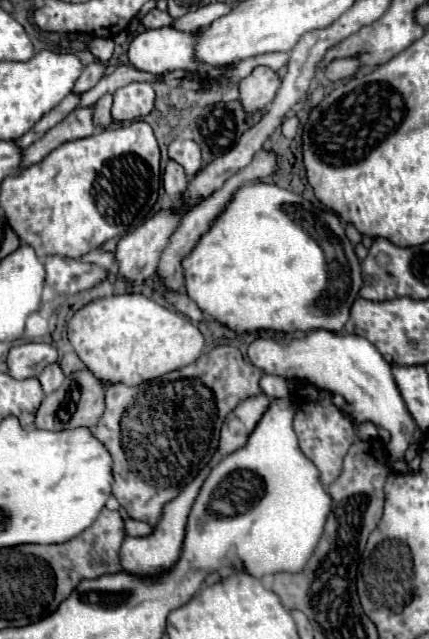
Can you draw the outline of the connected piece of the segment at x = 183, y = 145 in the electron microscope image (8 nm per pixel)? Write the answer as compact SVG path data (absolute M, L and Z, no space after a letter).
M190 139L172 141L170 147L168 147L168 155L170 155L170 159L174 159L176 163L180 163L186 169L188 177L194 177L200 171L200 167L202 167L200 147L194 141L190 141Z

